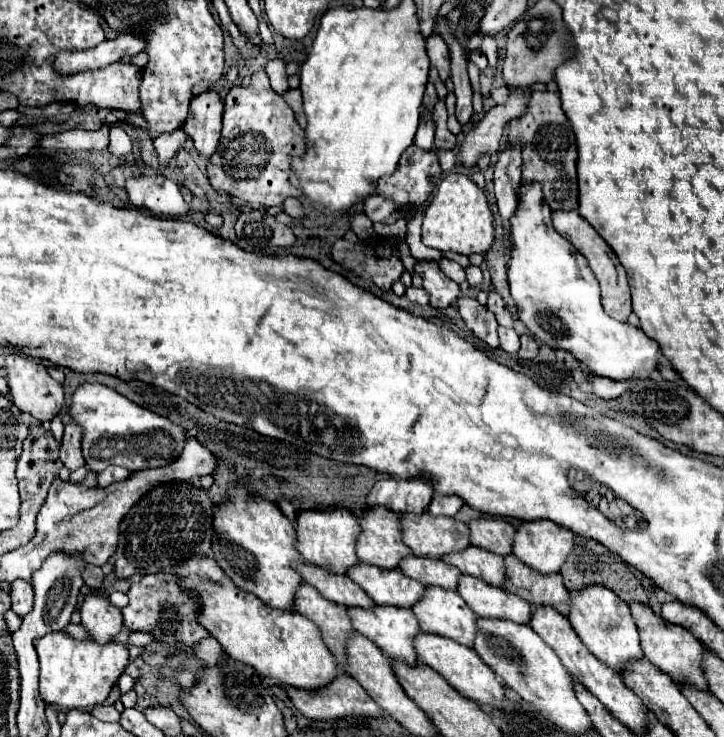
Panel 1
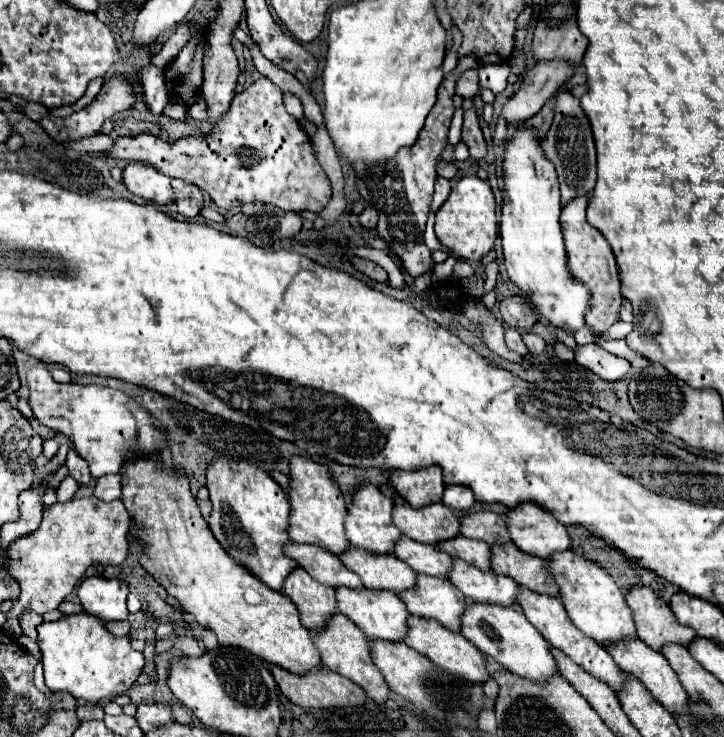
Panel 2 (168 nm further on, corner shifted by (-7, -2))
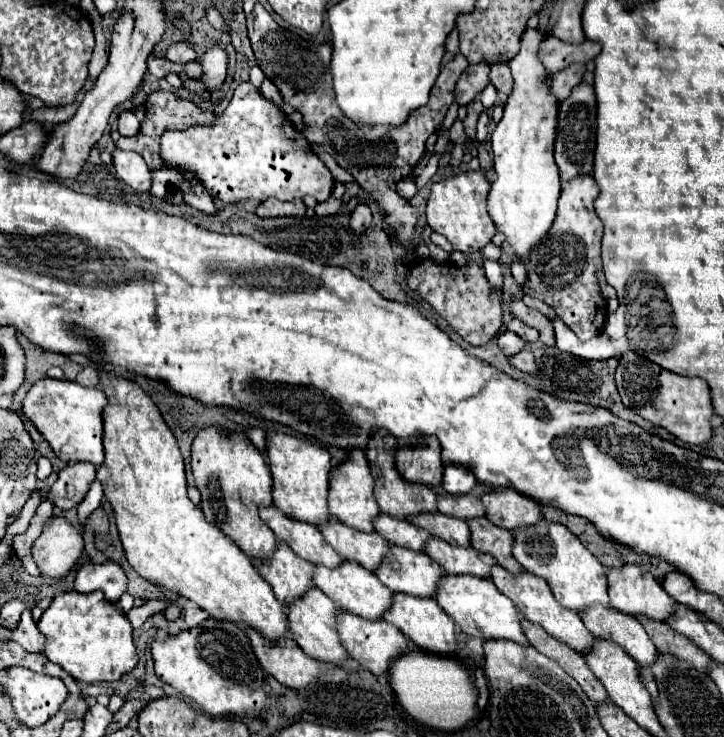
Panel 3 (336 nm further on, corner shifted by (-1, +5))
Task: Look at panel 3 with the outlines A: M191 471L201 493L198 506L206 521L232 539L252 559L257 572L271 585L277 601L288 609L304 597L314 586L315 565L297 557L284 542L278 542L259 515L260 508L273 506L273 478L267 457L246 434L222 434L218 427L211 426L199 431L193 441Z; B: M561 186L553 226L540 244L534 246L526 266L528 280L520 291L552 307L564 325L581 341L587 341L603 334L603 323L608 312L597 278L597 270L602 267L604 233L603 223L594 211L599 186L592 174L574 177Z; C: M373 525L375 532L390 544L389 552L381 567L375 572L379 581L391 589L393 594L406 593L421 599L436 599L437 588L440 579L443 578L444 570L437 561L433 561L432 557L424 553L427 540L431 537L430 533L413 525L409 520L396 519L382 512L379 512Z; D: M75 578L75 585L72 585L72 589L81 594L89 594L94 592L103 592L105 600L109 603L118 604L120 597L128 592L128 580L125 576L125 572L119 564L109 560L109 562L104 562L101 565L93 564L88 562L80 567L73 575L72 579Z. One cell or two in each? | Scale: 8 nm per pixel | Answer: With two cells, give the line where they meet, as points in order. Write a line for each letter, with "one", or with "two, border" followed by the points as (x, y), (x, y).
A: two, border (278, 542), (275, 551), (269, 558), (264, 560), (254, 558), (252, 560)
B: one
C: two, border (390, 545), (397, 544), (401, 547), (423, 552)
D: one

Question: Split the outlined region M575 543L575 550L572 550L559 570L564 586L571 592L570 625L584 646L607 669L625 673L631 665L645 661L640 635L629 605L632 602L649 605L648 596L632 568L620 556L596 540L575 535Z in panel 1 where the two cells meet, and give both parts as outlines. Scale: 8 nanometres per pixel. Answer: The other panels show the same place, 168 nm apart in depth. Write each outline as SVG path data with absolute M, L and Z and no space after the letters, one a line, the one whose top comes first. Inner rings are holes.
M575 535L575 543L575 550L572 550L567 561L564 562L564 565L559 570L567 590L579 592L588 586L605 586L628 605L631 605L632 602L649 605L648 596L646 596L640 580L634 576L632 568L630 568L627 562L623 562L620 556L610 552L610 550L596 542L596 540Z
M588 586L579 592L571 592L572 608L569 622L580 637L584 646L607 669L625 673L633 664L645 661L638 628L632 617L630 607L612 590L605 586Z

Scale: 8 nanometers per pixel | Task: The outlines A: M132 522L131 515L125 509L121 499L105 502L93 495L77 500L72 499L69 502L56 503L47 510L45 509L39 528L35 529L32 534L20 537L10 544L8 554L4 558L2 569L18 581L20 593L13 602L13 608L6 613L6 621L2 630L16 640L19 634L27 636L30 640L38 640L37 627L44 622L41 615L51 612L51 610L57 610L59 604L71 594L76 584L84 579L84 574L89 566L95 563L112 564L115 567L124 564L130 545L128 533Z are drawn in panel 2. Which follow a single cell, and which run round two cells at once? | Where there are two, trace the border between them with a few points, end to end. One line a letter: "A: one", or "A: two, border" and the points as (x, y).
A: two, border (40, 615), (30, 610), (24, 611), (17, 619), (20, 633)

